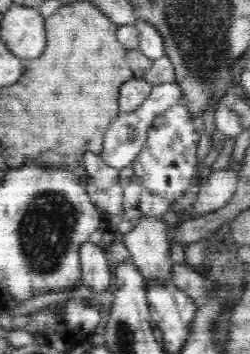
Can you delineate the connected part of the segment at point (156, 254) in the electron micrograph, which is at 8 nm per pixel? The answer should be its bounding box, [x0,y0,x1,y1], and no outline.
[120,216,175,282]

